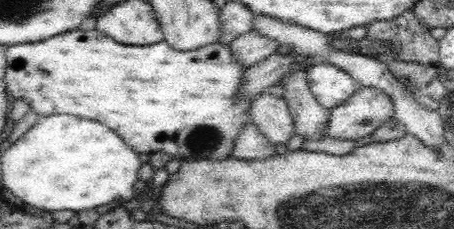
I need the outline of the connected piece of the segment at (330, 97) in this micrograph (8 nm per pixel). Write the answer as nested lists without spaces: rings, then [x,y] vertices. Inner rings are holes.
[[[316,62],[307,70],[307,81],[316,100],[328,110],[355,92],[352,77],[334,63]]]

